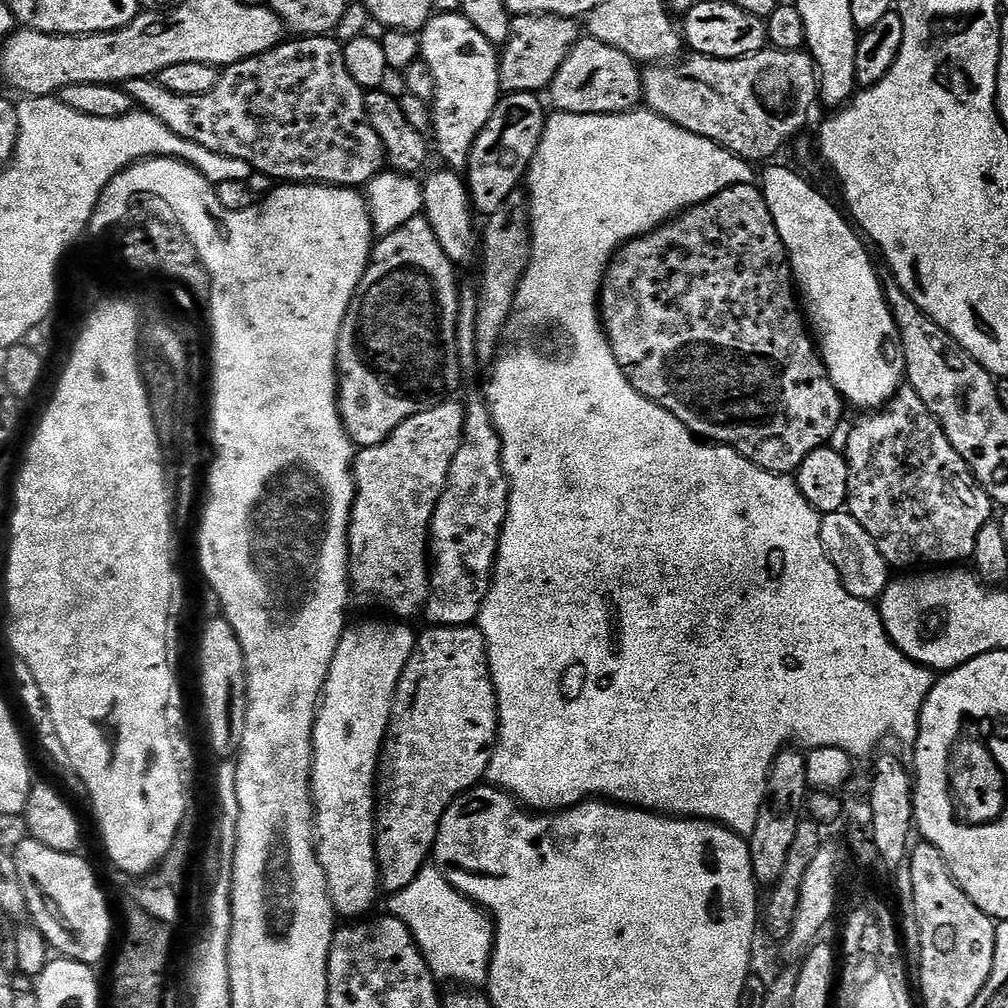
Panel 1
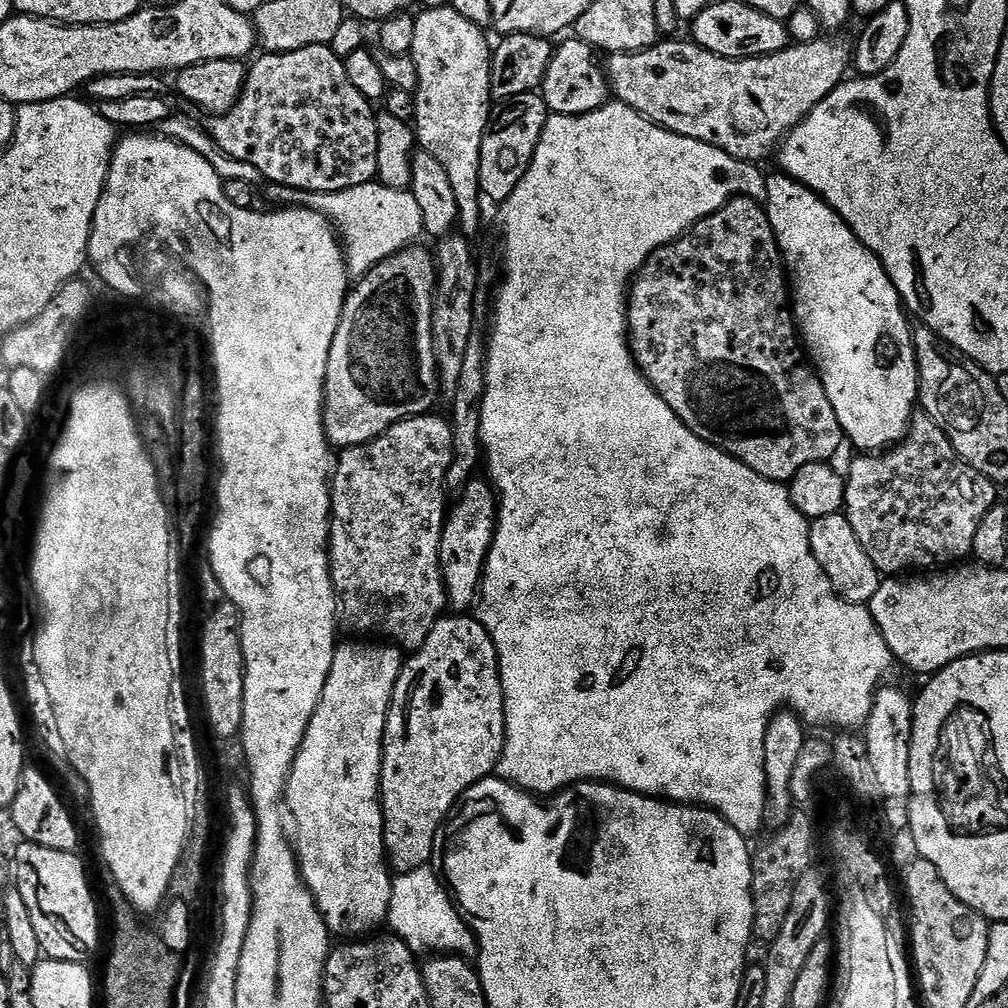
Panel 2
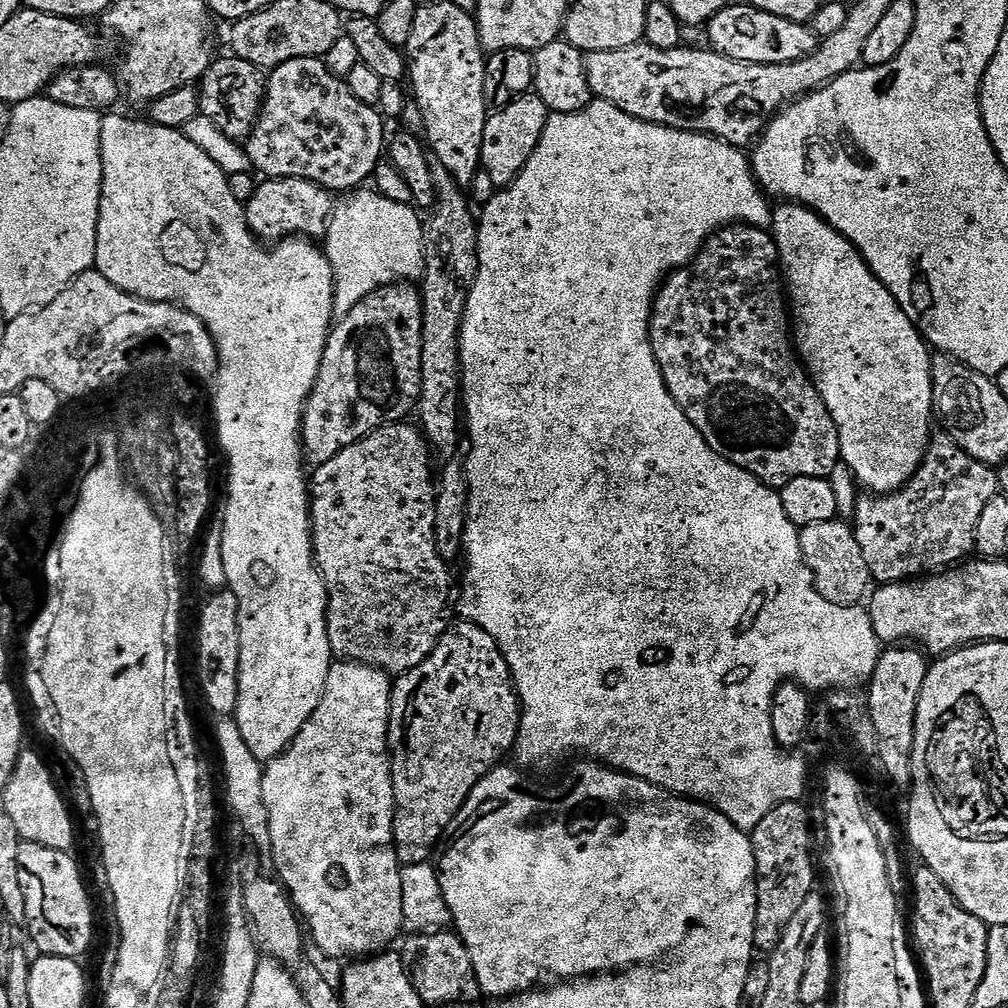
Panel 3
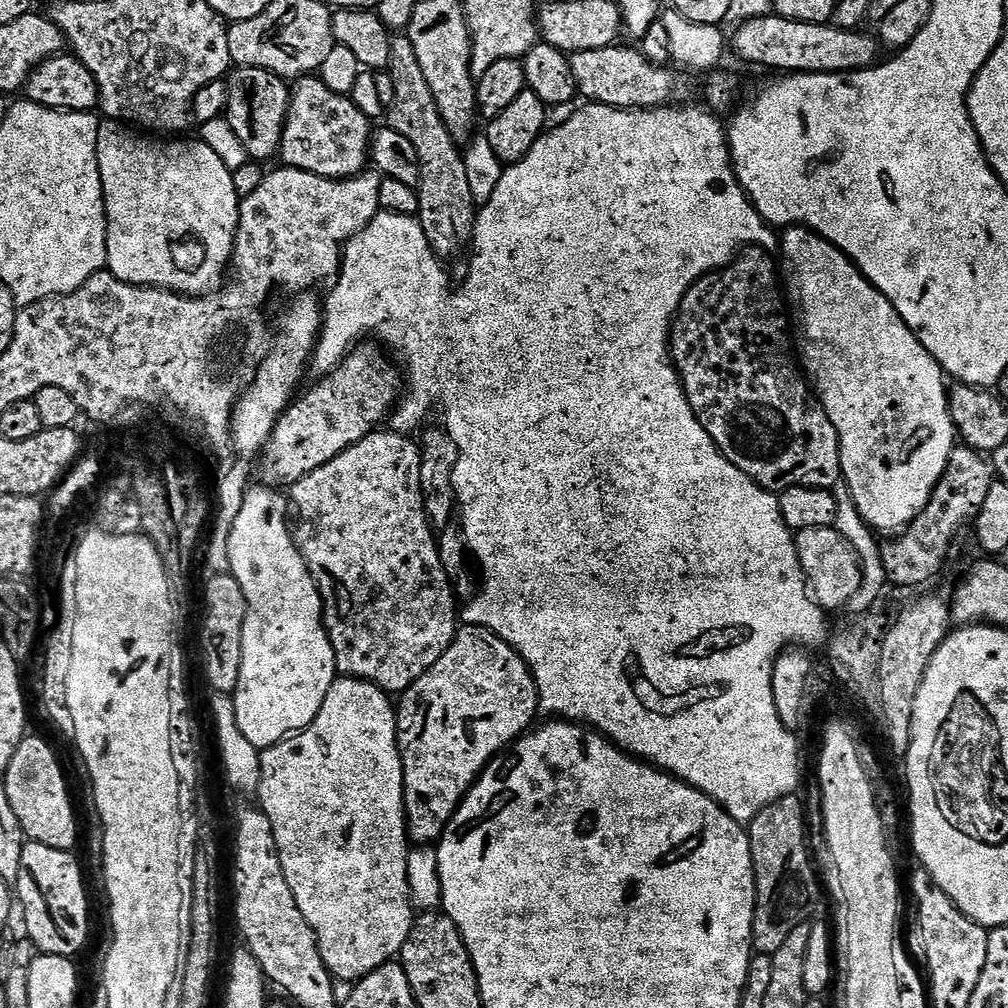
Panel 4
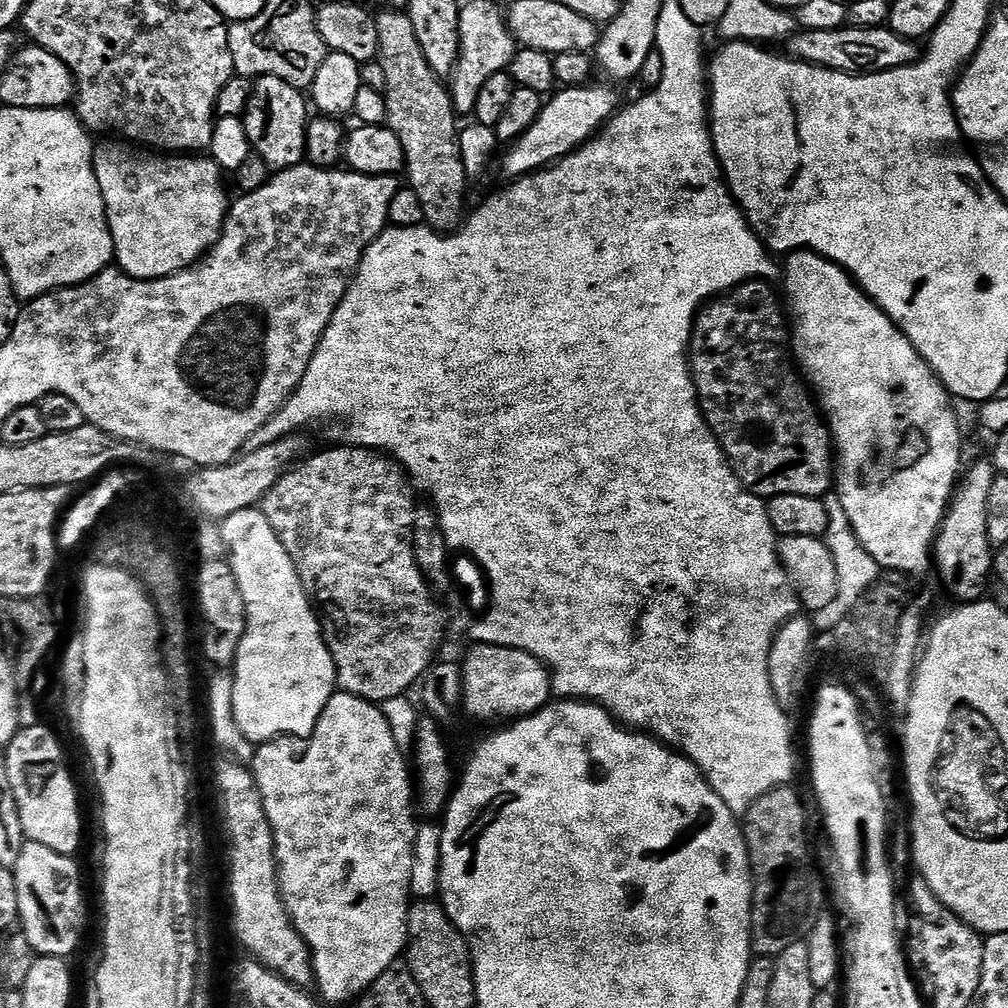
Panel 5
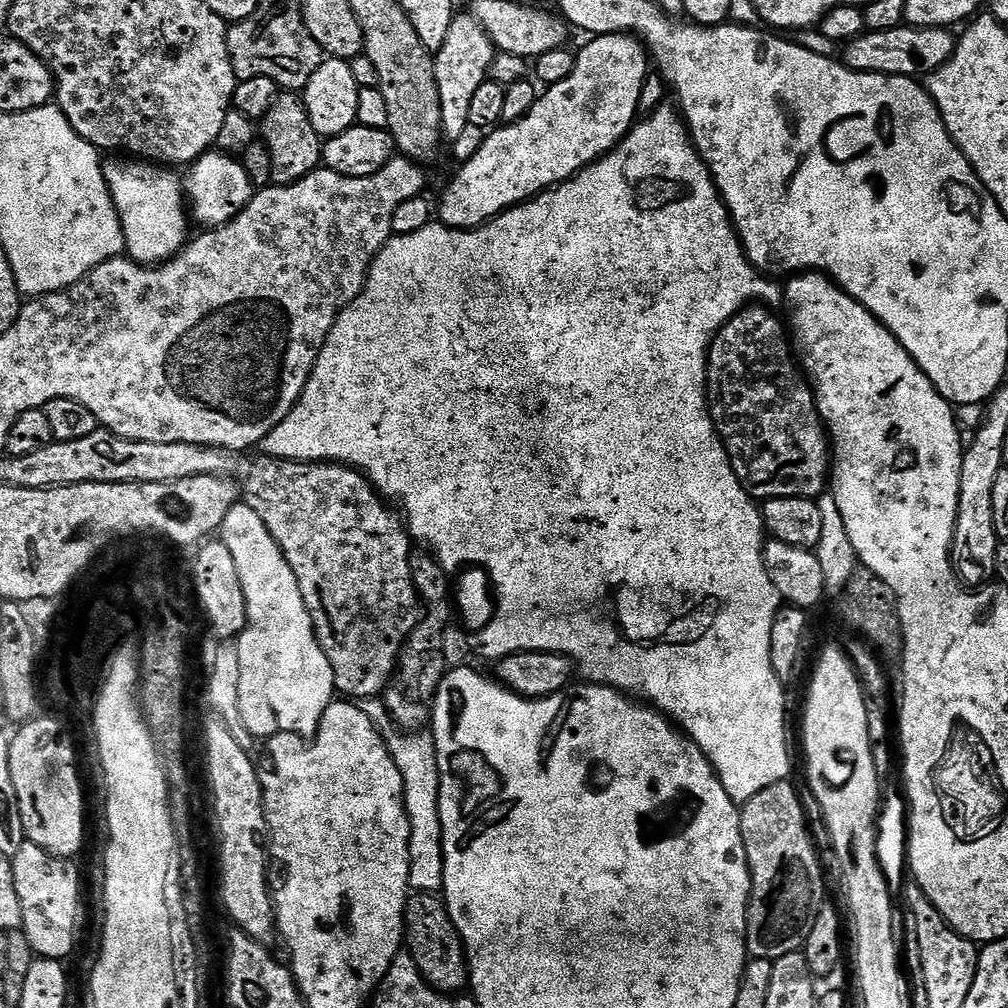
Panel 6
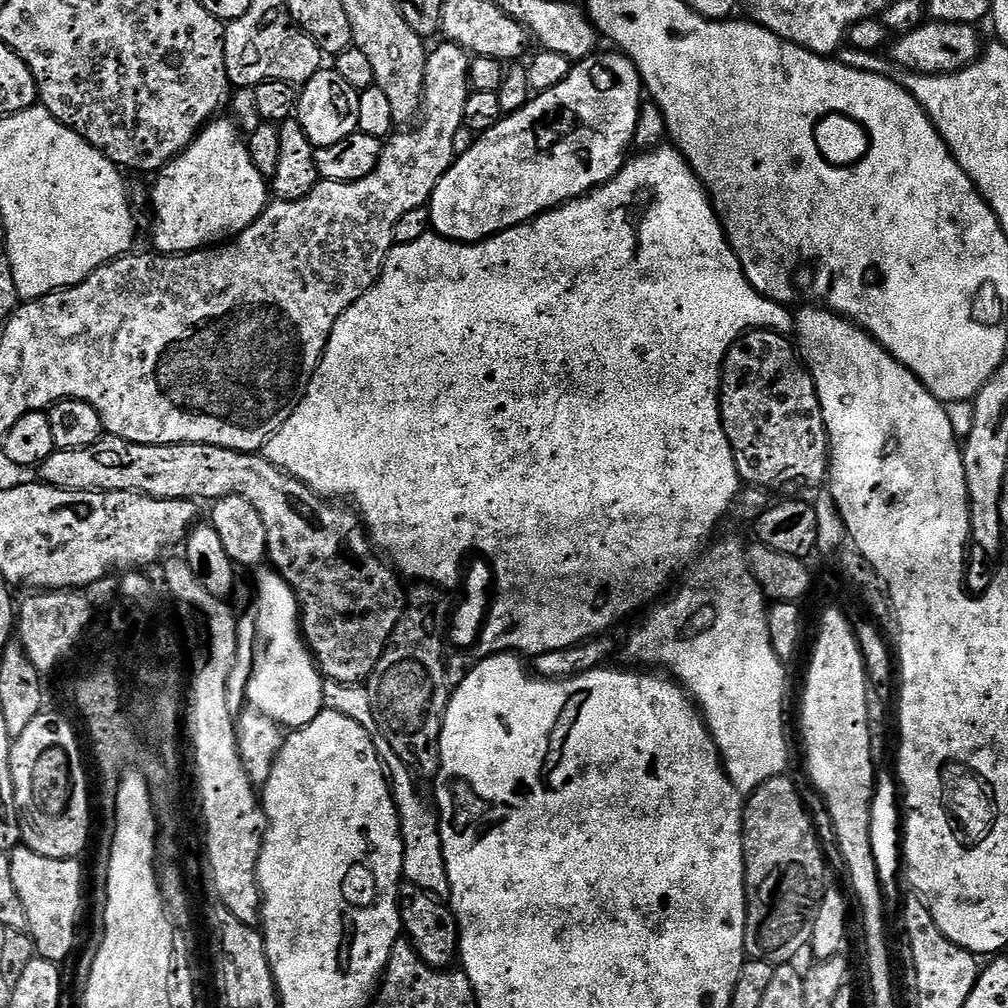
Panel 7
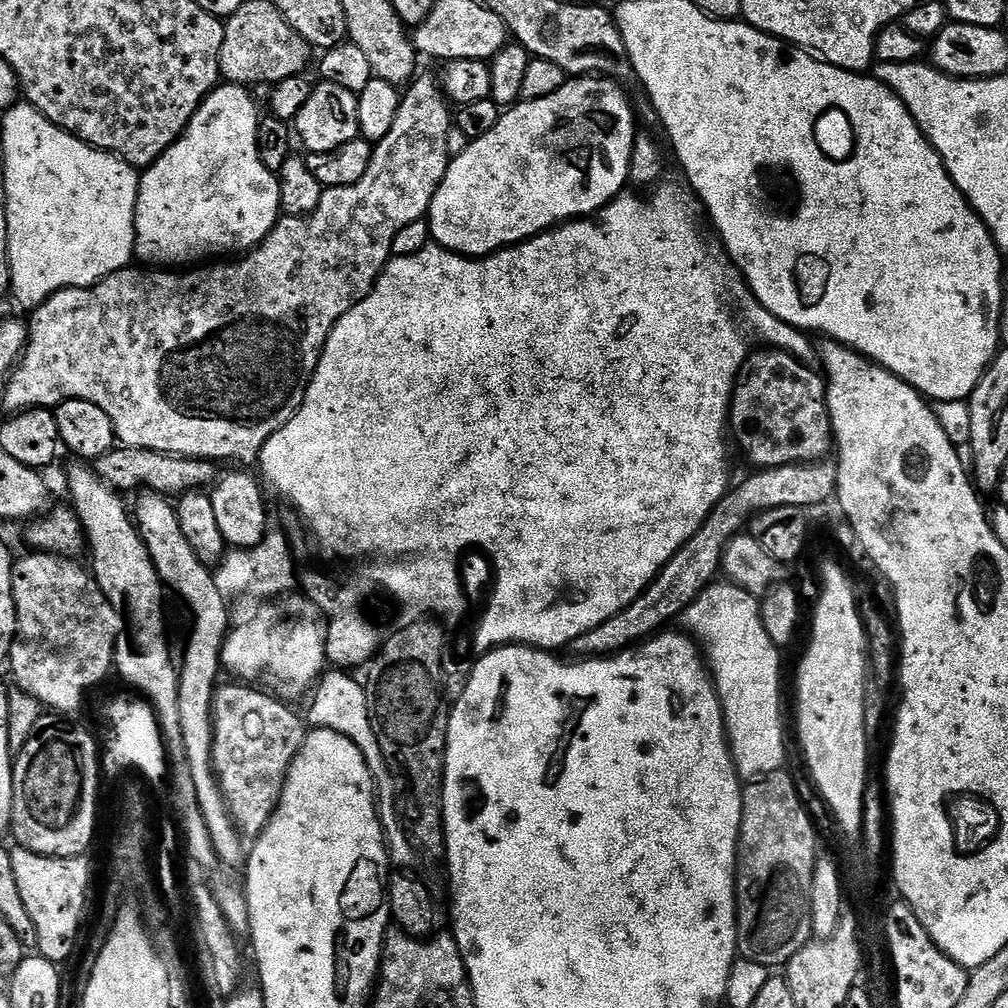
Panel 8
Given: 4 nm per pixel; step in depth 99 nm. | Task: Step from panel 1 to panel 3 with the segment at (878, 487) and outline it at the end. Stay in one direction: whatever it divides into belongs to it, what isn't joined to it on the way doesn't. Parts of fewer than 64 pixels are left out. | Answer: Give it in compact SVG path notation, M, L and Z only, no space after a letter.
M947 434L933 435L928 448L924 451L924 461L918 466L918 470L896 492L887 494L864 494L859 497L856 504L854 517L854 531L858 538L858 546L862 546L862 554L866 557L866 566L870 566L870 574L877 585L899 584L902 580L923 577L925 574L935 574L941 570L947 570L959 565L965 558L973 555L976 546L976 531L978 530L978 518L982 509L990 498L994 498L1000 492L1000 473L991 464L983 464L975 460L966 450L962 450L951 440Z

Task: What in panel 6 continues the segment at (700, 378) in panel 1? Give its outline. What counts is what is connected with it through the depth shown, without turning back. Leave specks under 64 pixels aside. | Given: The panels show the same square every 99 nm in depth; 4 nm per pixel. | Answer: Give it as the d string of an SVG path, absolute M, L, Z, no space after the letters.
M749 306L740 309L734 318L730 318L730 322L722 325L720 333L714 337L711 346L708 348L708 406L712 414L712 421L716 423L716 432L724 442L724 449L728 451L732 469L736 477L739 478L740 485L749 490L760 488L757 492L754 492L757 501L773 500L776 496L816 498L825 491L830 480L830 440L820 419L820 411L816 409L815 395L794 359L794 352L790 347L785 325L782 323L781 317L779 320L772 312L775 311L764 306Z

